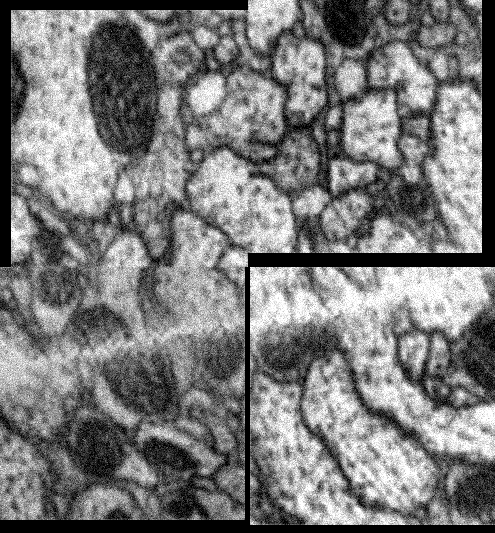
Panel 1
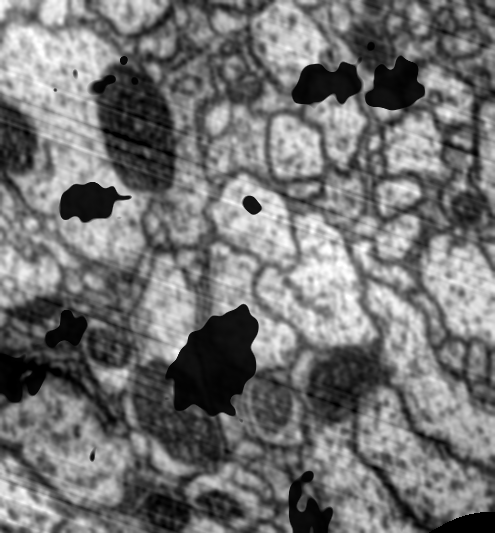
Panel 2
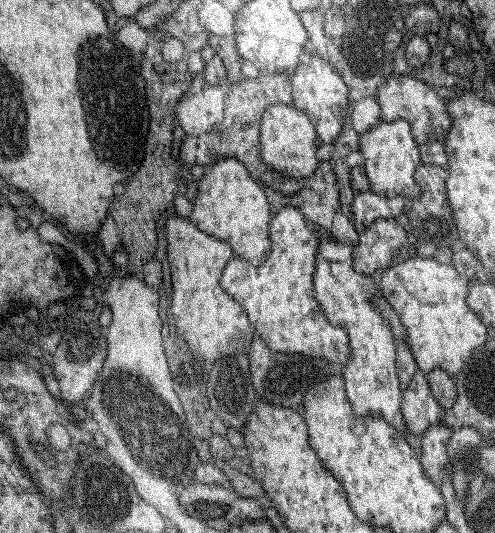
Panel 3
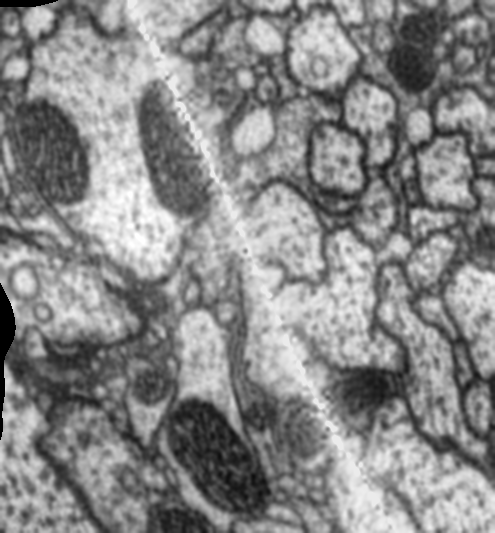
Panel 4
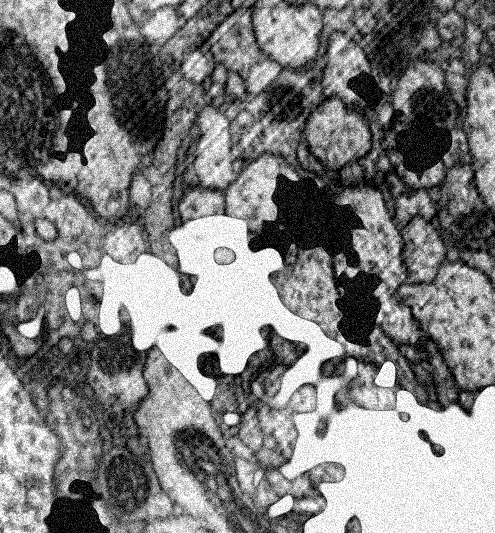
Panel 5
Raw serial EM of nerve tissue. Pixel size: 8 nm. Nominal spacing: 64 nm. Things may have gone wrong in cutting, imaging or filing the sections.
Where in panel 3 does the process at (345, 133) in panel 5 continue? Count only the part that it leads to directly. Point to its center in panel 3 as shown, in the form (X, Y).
(289, 144)

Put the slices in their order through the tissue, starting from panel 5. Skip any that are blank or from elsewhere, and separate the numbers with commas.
5, 3, 4, 1, 2

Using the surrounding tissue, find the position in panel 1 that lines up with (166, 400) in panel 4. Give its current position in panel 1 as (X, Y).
(74, 309)

